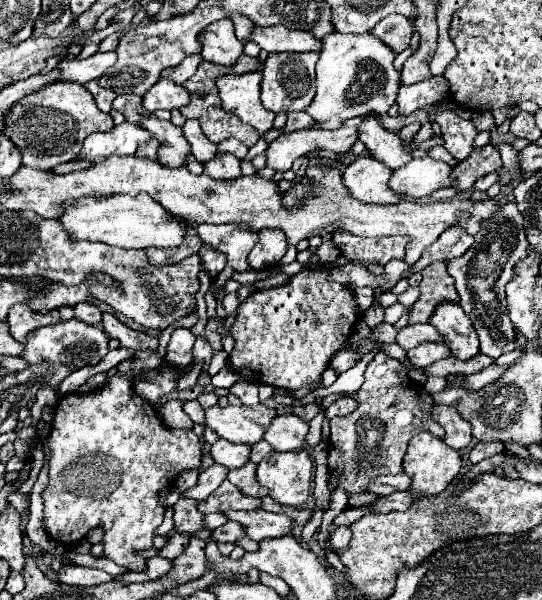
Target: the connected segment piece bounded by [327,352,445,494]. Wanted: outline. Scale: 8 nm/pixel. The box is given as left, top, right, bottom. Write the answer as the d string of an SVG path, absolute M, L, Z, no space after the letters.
M379 352L367 366L365 370L365 382L359 388L355 400L359 402L359 408L355 412L351 412L349 416L343 418L333 418L331 420L331 436L327 442L327 460L329 460L329 490L335 492L339 488L343 488L347 494L361 494L367 490L367 484L383 474L399 474L403 472L403 456L407 452L407 442L425 430L431 430L435 436L443 436L445 430L431 420L431 406L433 400L431 396L427 398L427 392L423 390L423 386L419 386L417 382L413 382L407 376L407 370L403 368L403 364L391 356L387 356L385 352Z

